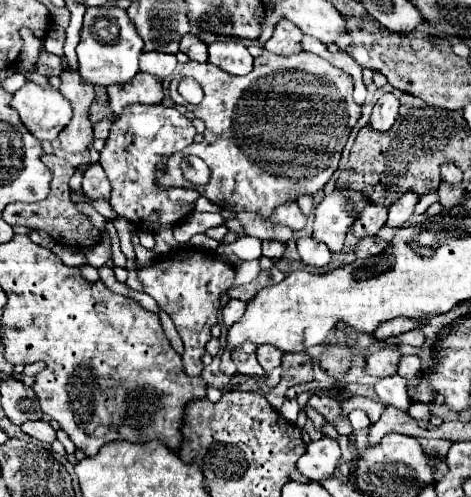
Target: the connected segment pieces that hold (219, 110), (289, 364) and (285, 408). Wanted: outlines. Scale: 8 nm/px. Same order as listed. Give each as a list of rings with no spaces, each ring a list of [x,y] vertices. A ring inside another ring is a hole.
[[[264,51],[260,57],[254,59],[252,73],[244,77],[232,77],[224,73],[222,69],[216,69],[216,65],[212,63],[188,61],[174,75],[170,83],[170,97],[176,105],[182,105],[184,109],[192,111],[194,117],[202,119],[206,125],[206,131],[200,143],[192,143],[168,159],[166,175],[160,177],[160,185],[186,183],[188,187],[194,187],[200,195],[204,195],[206,199],[210,199],[222,209],[228,209],[234,213],[250,211],[268,219],[278,205],[292,203],[300,195],[314,195],[316,191],[324,189],[324,185],[330,181],[330,177],[338,169],[342,149],[352,133],[352,127],[362,115],[362,105],[354,103],[352,89],[354,89],[354,79],[348,73],[340,71],[338,67],[332,67],[328,61],[306,51],[292,57],[280,57],[280,55]],[[296,71],[302,71],[306,81],[300,81],[300,83],[294,81]],[[184,77],[194,77],[204,89],[204,99],[198,105],[190,105],[178,93],[178,83]],[[188,155],[196,155],[208,165],[210,181],[206,185],[192,185],[184,177],[180,163]]]
[[[284,353],[282,357],[282,379],[286,387],[306,383],[314,379],[314,365],[308,353]]]
[[[285,399],[279,413],[291,423],[295,423],[298,418],[298,413],[300,411],[297,399]]]

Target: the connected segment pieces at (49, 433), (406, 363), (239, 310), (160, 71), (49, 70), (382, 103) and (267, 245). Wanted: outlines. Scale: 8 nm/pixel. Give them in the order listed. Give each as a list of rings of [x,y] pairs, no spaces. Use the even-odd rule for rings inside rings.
[[[26,421],[24,425],[20,425],[20,429],[42,443],[52,443],[56,439],[56,431],[48,421]]]
[[[402,355],[400,359],[400,375],[402,377],[416,377],[422,373],[422,365],[420,365],[420,359],[416,355]]]
[[[230,299],[224,307],[222,307],[222,321],[226,327],[234,325],[242,315],[244,315],[244,309],[246,309],[246,303],[240,301],[240,299]]]
[[[142,53],[140,55],[140,69],[146,73],[156,75],[160,81],[164,81],[166,77],[170,77],[176,69],[176,57],[174,55],[166,55],[166,53]]]
[[[46,51],[40,53],[40,59],[38,59],[38,73],[40,75],[46,75],[46,77],[56,75],[56,77],[60,77],[62,69],[64,67],[62,67],[62,59],[60,57],[56,57],[52,53],[46,53]]]
[[[384,93],[384,97],[378,101],[378,105],[374,105],[372,109],[372,117],[370,117],[370,125],[376,129],[376,131],[388,131],[396,117],[398,117],[398,109],[400,109],[400,103],[398,103],[398,97],[394,93]]]
[[[262,241],[262,255],[270,257],[270,259],[280,259],[286,251],[286,245],[282,243],[274,243],[274,241]]]

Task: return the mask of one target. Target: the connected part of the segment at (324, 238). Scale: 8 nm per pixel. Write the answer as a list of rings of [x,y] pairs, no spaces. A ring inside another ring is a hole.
[[[334,191],[314,209],[314,239],[326,243],[332,255],[338,255],[344,245],[344,237],[356,215],[368,205],[368,201],[356,191]]]

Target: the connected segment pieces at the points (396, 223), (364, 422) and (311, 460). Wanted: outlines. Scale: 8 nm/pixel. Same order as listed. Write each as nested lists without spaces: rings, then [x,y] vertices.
[[[404,193],[404,195],[388,209],[388,219],[386,219],[384,227],[390,227],[390,229],[402,227],[402,225],[410,219],[416,203],[418,203],[418,195],[416,195],[416,193]]]
[[[352,411],[348,415],[348,419],[350,419],[350,424],[354,427],[354,431],[360,431],[360,429],[368,429],[370,427],[370,419],[364,411]]]
[[[322,437],[320,441],[312,441],[306,453],[298,459],[296,467],[302,475],[312,481],[322,481],[334,477],[334,471],[340,463],[340,447],[338,441],[330,437]]]

